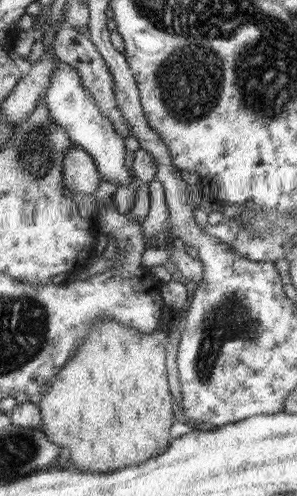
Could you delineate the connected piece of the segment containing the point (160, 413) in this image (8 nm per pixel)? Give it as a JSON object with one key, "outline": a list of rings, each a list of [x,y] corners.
{"outline":[[[102,320],[94,324],[91,332],[85,337],[85,340],[78,346],[76,355],[63,368],[49,385],[47,392],[38,402],[37,406],[42,417],[41,430],[43,434],[53,443],[63,448],[69,458],[70,467],[77,471],[107,473],[117,470],[123,470],[125,467],[137,466],[143,464],[146,460],[161,454],[174,439],[171,436],[170,428],[176,422],[173,413],[173,397],[169,391],[167,383],[167,371],[165,369],[165,343],[167,340],[167,330],[157,330],[151,334],[143,334],[136,328],[123,326],[114,320]]]}

